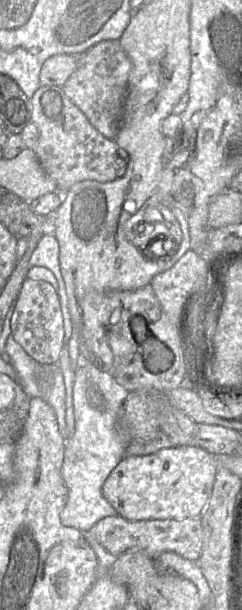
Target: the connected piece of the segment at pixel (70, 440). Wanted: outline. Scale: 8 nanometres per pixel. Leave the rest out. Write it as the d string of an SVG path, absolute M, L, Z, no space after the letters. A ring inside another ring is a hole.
M80 353L73 388L75 426L73 433L66 439L62 465L62 477L68 490L67 502L60 514L64 526L87 532L100 520L118 515L104 498L102 486L125 456L125 450L129 445L127 430L120 425L122 405L128 394L129 391L109 373L97 369ZM90 387L96 387L102 394L103 408L96 408L90 404Z

